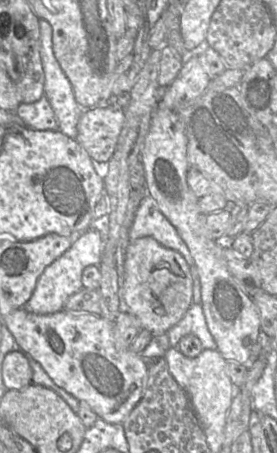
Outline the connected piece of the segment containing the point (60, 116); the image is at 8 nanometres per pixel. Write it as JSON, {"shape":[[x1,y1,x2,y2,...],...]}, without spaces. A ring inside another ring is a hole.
{"shape":[[39,20,39,29,40,55,44,70,44,97,53,109,58,130,76,140,78,123,84,110,76,102,71,83,55,58,51,25,45,20]]}

